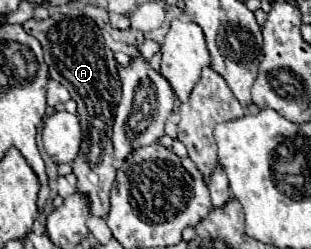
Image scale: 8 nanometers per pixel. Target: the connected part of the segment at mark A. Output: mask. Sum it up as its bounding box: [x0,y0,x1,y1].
[23,17,121,217]

